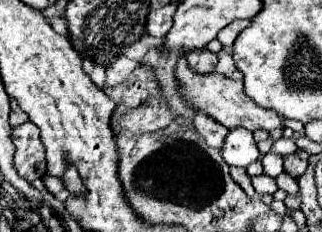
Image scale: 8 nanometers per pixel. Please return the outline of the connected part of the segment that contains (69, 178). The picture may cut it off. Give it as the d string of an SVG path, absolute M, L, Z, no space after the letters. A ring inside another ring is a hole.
M69 168L69 170L65 172L63 182L65 182L65 188L67 188L69 192L73 192L73 194L81 194L81 192L83 192L83 184L79 182L79 176L77 176L75 168Z

